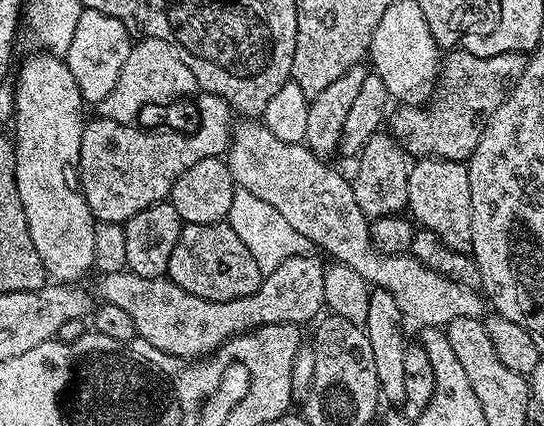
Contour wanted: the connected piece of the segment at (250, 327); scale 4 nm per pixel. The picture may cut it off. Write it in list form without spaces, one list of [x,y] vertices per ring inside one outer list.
[[[302,254],[285,260],[285,264],[277,264],[273,272],[265,275],[257,292],[237,300],[210,302],[185,292],[185,288],[166,276],[146,278],[127,270],[102,275],[98,279],[98,297],[103,297],[102,301],[108,306],[129,312],[136,335],[153,348],[178,358],[198,360],[216,353],[231,338],[253,332],[258,326],[286,322],[304,324],[310,318],[318,319],[319,309],[322,311],[325,306],[325,262],[322,257],[315,257]]]

